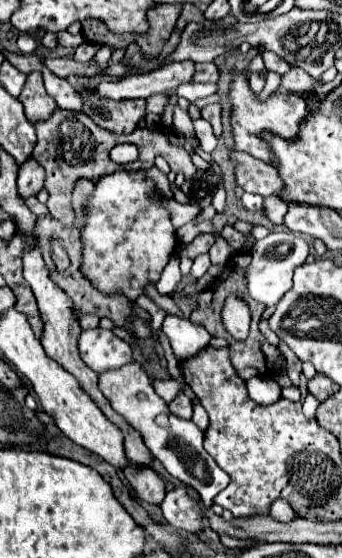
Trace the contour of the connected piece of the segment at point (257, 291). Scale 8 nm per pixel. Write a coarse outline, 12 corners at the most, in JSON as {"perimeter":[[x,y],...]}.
{"perimeter":[[273,232],[253,246],[251,298],[275,306],[309,256],[303,234]]}

